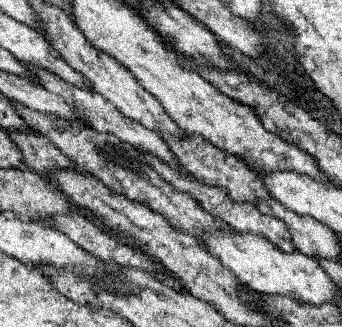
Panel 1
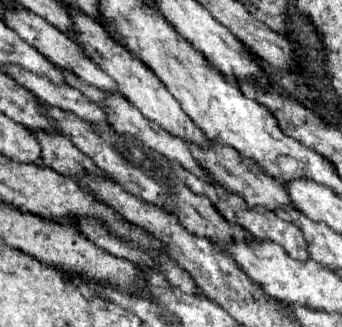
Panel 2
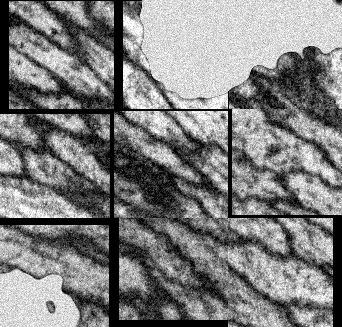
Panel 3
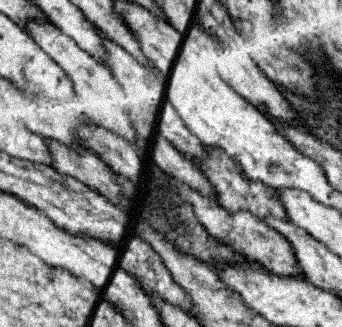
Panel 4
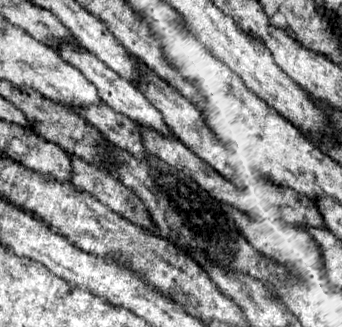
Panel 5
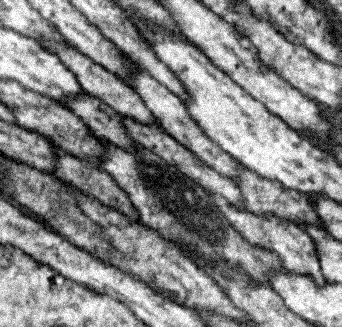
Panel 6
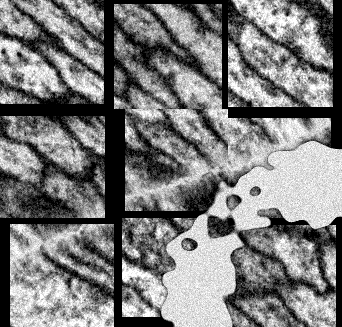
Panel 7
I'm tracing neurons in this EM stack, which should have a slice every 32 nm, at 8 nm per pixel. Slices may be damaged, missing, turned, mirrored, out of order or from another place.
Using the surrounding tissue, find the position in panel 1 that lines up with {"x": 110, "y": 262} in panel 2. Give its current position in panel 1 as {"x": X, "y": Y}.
{"x": 97, "y": 264}

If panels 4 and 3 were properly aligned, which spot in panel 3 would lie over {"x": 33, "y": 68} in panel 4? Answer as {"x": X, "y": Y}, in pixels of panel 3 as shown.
{"x": 22, "y": 73}

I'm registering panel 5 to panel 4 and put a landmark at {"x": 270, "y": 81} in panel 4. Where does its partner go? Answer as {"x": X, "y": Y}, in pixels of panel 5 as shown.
{"x": 294, "y": 83}

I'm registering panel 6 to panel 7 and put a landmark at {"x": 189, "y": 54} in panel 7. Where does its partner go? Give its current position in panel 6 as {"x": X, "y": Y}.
{"x": 203, "y": 47}

